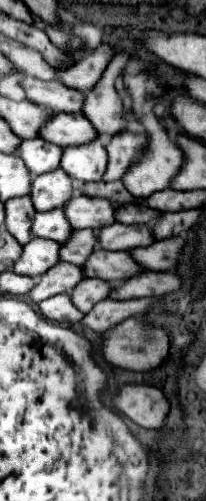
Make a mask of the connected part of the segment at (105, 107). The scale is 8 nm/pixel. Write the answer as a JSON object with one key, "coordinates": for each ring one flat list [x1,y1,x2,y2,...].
{"coordinates":[[126,51,118,53,108,65,108,69,104,71,102,79,96,83,96,87,86,93,82,113,92,121,92,125,100,135,120,133,120,129,126,127,124,105,122,105,122,99,118,97,114,83,122,75,122,69,130,61,130,57,132,55]]}

